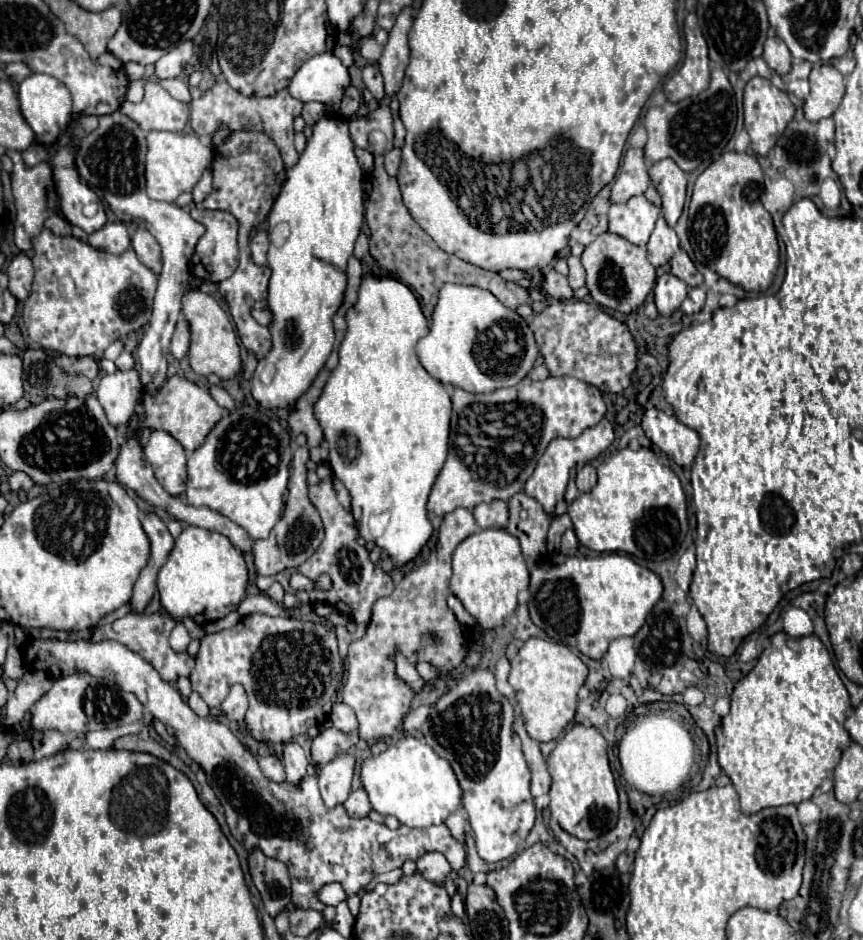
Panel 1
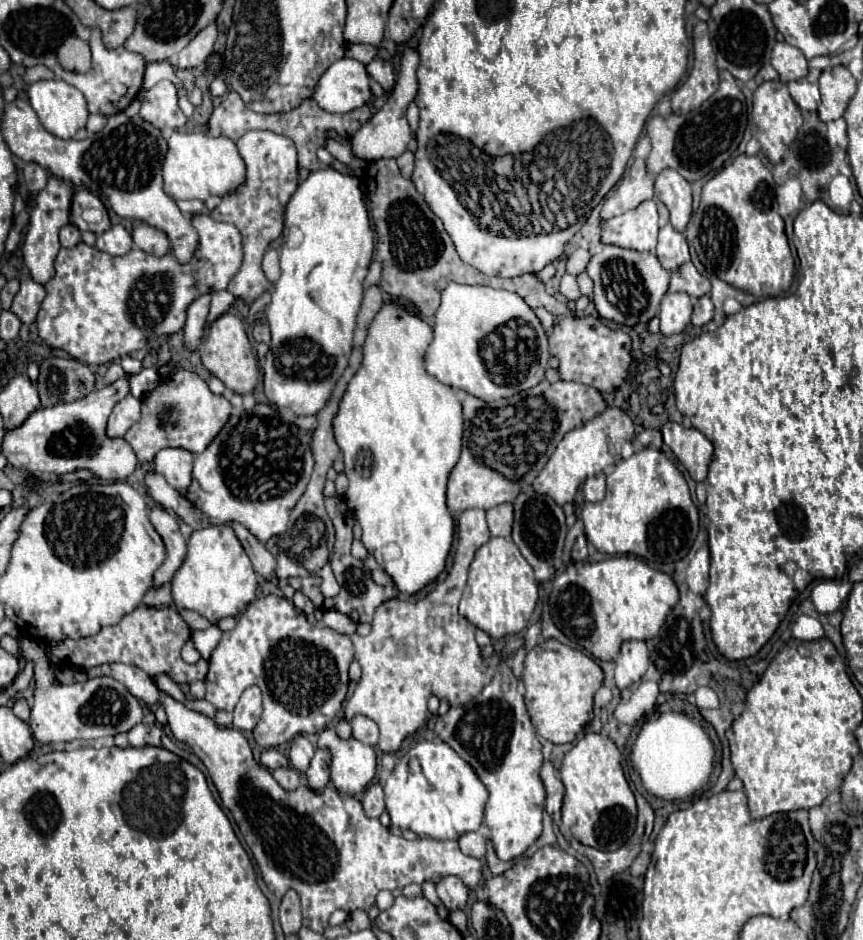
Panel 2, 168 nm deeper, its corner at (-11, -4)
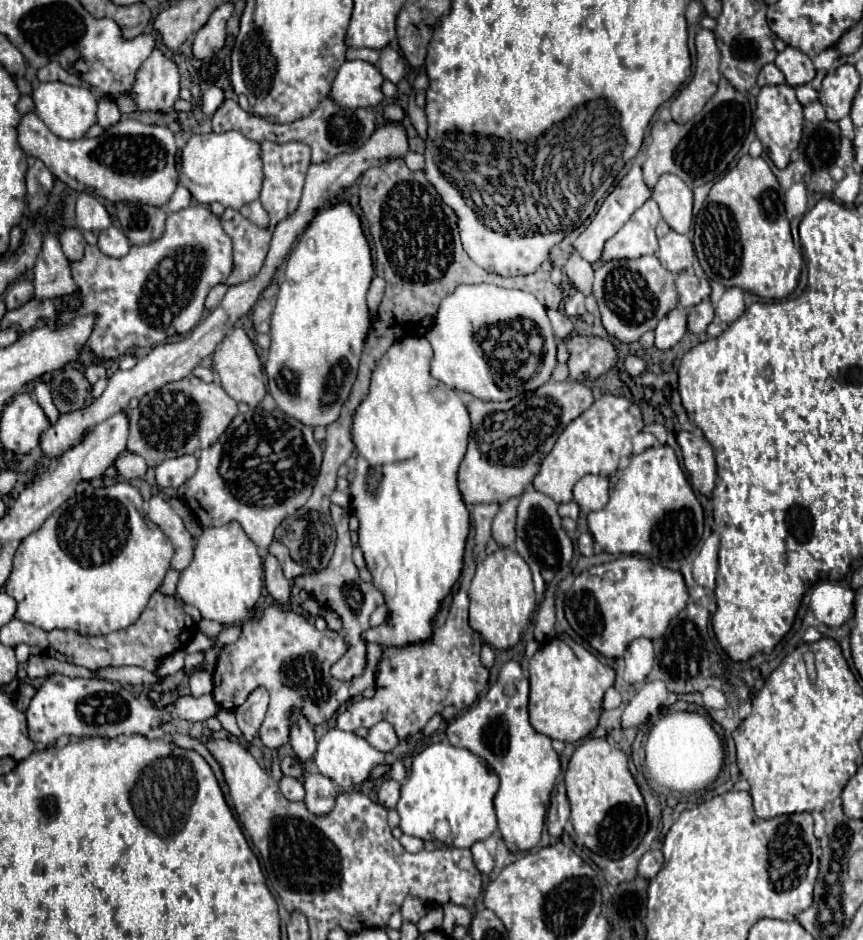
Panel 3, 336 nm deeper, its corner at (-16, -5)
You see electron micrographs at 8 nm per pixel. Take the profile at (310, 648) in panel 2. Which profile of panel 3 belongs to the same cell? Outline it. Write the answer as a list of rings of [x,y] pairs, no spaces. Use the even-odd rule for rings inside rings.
[[[270,605],[262,611],[260,619],[252,617],[244,621],[238,641],[220,651],[214,667],[212,697],[222,709],[236,711],[236,707],[246,701],[248,693],[252,693],[256,687],[266,687],[270,693],[270,707],[260,727],[259,738],[268,749],[278,749],[290,739],[290,717],[294,711],[304,715],[312,725],[322,725],[350,697],[362,693],[366,687],[374,687],[376,663],[382,651],[378,643],[366,645],[366,667],[362,675],[350,681],[340,681],[330,675],[332,665],[348,649],[350,645],[344,641],[344,635],[330,629],[318,631],[304,615]]]

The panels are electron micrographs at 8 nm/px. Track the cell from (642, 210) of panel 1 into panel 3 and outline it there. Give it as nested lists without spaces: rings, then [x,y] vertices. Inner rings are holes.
[[[648,199],[630,217],[630,221],[614,237],[606,241],[600,263],[606,263],[608,259],[634,259],[634,257],[656,253],[658,239],[654,231],[660,219],[662,215],[658,203],[654,199]]]

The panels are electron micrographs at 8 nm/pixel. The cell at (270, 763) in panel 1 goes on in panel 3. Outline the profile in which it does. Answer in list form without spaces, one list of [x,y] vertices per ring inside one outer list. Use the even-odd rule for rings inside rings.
[[[282,777],[280,779],[280,791],[290,801],[302,801],[304,799],[304,785],[302,779],[296,777]]]

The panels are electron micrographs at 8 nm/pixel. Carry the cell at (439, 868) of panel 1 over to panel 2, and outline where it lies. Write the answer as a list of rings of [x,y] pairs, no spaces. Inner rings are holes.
[[[447,876],[437,884],[437,896],[441,898],[441,902],[445,904],[445,908],[449,912],[453,910],[465,910],[467,906],[467,898],[469,898],[469,890],[465,888],[465,884],[455,878],[455,876]]]

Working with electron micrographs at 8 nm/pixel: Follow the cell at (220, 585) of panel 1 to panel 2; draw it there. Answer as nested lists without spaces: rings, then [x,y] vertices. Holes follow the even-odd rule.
[[[221,524],[195,530],[191,534],[189,552],[181,568],[175,572],[171,586],[177,610],[195,610],[215,624],[217,620],[225,616],[237,616],[247,608],[247,604],[255,598],[257,576],[249,556],[245,554],[241,542],[235,538],[231,526]]]

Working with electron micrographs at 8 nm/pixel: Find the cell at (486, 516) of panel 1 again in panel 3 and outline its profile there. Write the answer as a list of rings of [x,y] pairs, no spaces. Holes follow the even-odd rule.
[[[508,499],[508,503],[500,505],[492,521],[492,537],[500,547],[512,547],[516,539],[516,507],[518,499]]]

